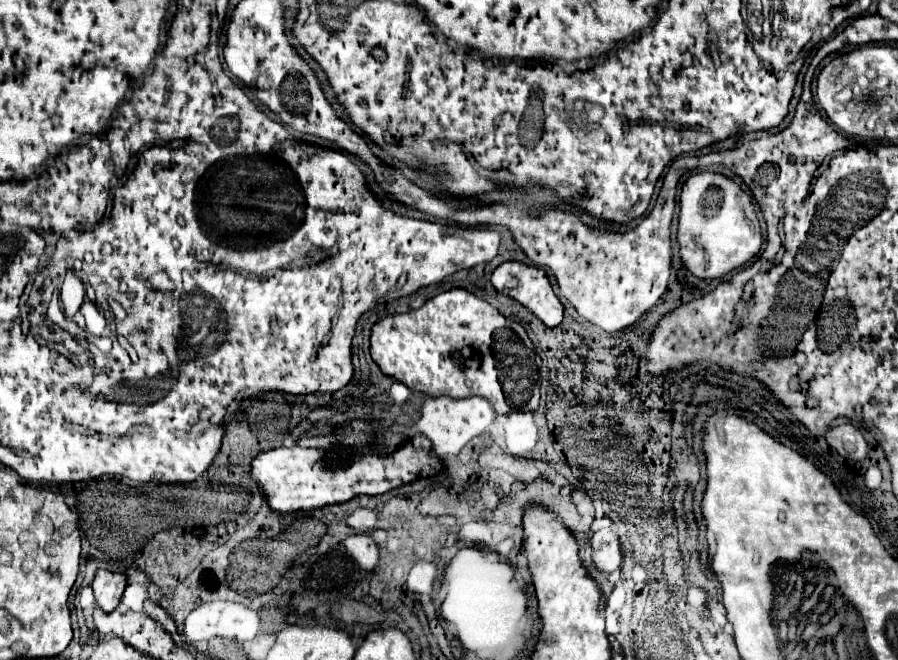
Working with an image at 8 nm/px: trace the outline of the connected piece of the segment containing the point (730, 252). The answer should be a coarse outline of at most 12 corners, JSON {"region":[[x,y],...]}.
{"region":[[692,174],[678,242],[698,278],[762,248],[752,196],[724,174]]}

